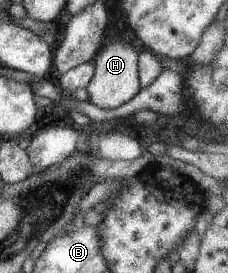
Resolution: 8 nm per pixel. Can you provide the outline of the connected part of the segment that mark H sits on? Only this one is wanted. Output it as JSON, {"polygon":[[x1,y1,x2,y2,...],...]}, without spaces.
{"polygon":[[122,41,102,45,91,61,93,74,85,85,87,101,100,109,111,110,132,99,140,88,137,76,138,56,138,50]]}

